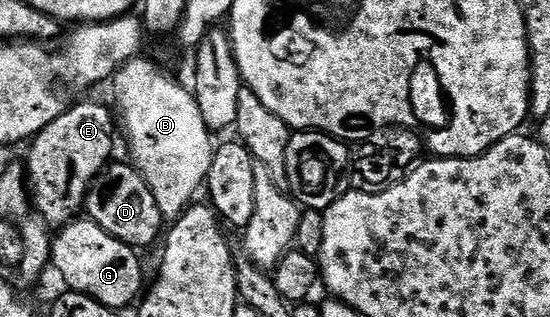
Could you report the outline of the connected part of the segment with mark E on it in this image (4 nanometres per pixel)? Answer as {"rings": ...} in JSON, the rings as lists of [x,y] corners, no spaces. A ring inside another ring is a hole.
{"rings":[[[86,101],[75,102],[73,107],[69,107],[66,112],[60,117],[56,117],[56,121],[52,121],[43,129],[40,134],[35,135],[32,142],[29,144],[30,156],[24,159],[24,166],[26,168],[26,178],[28,180],[28,190],[30,192],[30,202],[34,204],[34,208],[42,215],[42,220],[51,228],[61,229],[67,223],[73,223],[75,219],[79,218],[80,212],[86,205],[86,190],[90,188],[90,182],[103,171],[111,162],[112,156],[110,154],[114,151],[114,123],[116,127],[116,119],[110,116],[110,111],[102,103],[82,103]]]}

